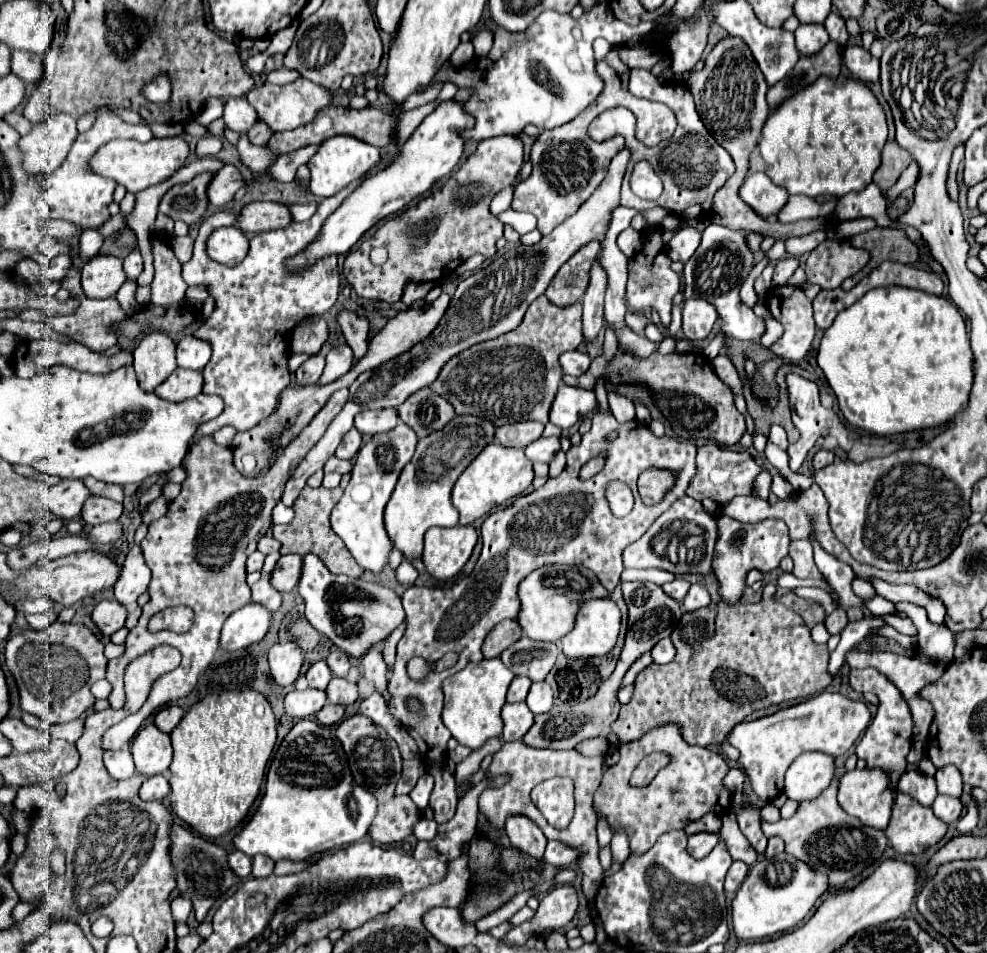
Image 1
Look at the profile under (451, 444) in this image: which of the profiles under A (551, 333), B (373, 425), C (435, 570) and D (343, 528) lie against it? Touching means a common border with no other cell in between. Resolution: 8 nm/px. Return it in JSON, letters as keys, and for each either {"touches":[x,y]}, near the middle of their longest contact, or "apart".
{"A":{"touches":[477,416]},"B":"apart","C":{"touches":[430,528]},"D":{"touches":[391,495]}}

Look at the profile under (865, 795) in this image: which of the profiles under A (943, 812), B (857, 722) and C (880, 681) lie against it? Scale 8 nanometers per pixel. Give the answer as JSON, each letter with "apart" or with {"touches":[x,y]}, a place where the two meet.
{"A":"apart","B":"apart","C":{"touches":[887,776]}}

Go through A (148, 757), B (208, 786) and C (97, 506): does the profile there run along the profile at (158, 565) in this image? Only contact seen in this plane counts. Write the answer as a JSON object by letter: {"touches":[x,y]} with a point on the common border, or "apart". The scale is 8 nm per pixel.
{"A":{"touches":[134,736]},"B":{"touches":[165,705]},"C":"apart"}

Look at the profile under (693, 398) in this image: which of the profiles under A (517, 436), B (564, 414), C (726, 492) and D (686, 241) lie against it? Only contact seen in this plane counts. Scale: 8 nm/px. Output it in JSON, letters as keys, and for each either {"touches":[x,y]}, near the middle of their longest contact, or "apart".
{"A":"apart","B":{"touches":[577,386]},"C":{"touches":[722,445]},"D":"apart"}

